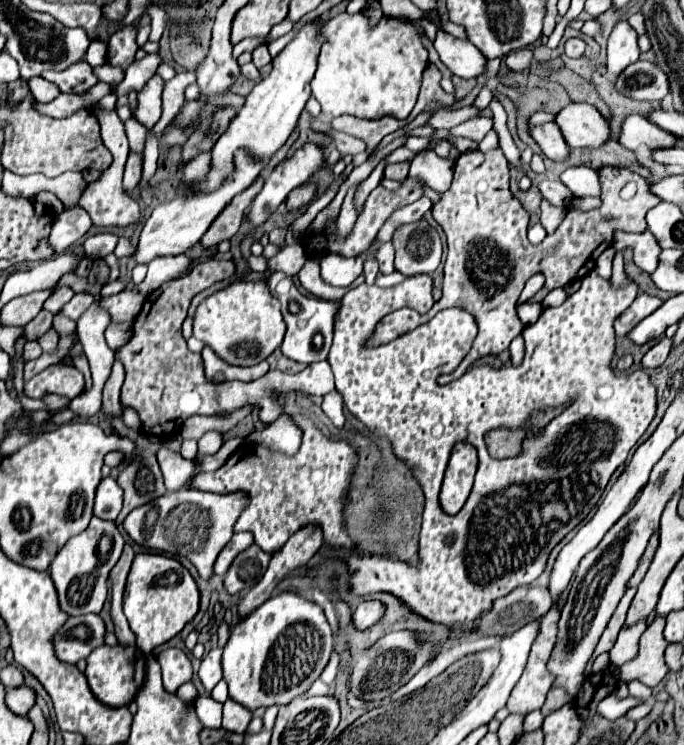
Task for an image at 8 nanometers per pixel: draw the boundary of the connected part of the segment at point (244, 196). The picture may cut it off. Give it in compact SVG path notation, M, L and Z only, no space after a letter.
M264 177L260 181L256 181L248 191L244 191L244 193L236 195L236 199L232 199L232 203L226 207L226 211L220 217L216 217L216 221L212 223L212 227L204 233L204 239L200 239L200 243L202 243L204 249L216 247L220 241L226 241L226 239L230 239L230 237L236 235L236 231L240 229L240 223L242 223L246 207L260 193L262 185L264 185Z

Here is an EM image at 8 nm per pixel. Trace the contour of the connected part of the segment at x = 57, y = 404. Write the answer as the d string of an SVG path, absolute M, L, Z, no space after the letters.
M46 395L44 397L44 403L48 405L50 411L58 411L58 409L64 409L70 405L70 399L68 397L60 397L60 395Z

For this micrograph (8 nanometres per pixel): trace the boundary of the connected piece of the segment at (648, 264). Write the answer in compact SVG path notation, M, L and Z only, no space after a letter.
M618 231L616 239L614 239L614 249L622 251L628 247L634 251L634 263L638 269L642 269L646 273L652 273L656 269L660 247L658 247L658 243L650 231L644 231L638 235Z

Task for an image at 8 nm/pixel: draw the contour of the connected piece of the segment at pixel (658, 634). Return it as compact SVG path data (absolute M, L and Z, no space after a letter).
M654 615L648 629L642 633L638 643L638 655L620 667L620 675L638 677L640 683L648 687L656 687L664 675L668 673L668 667L664 663L664 649L668 643L664 641L664 617Z

